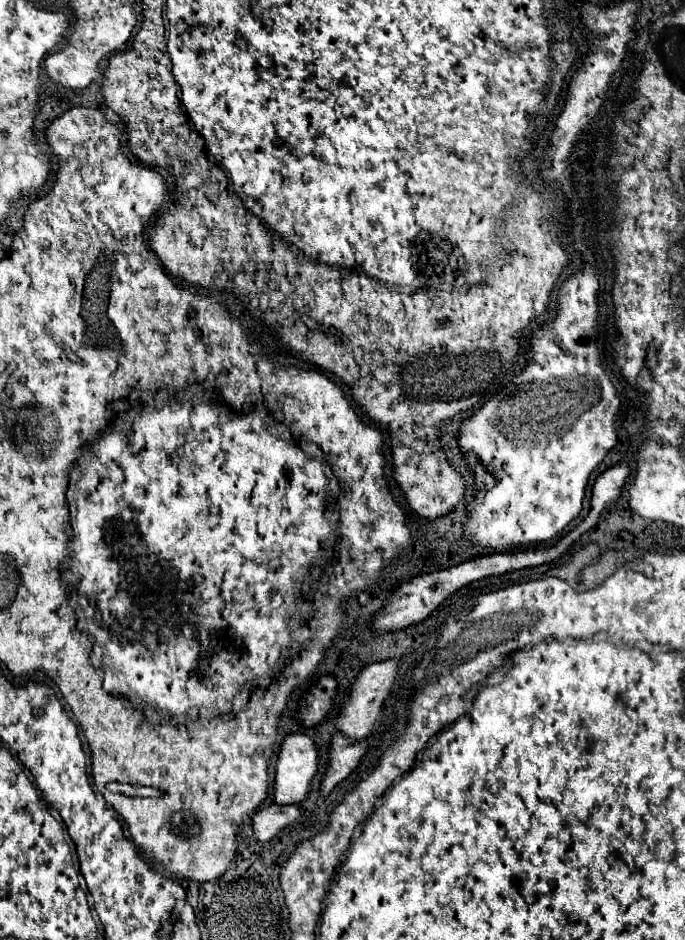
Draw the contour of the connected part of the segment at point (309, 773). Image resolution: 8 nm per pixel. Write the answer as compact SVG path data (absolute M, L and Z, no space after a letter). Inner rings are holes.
M288 734L276 762L274 802L300 804L308 798L310 784L318 772L318 746L310 736Z

